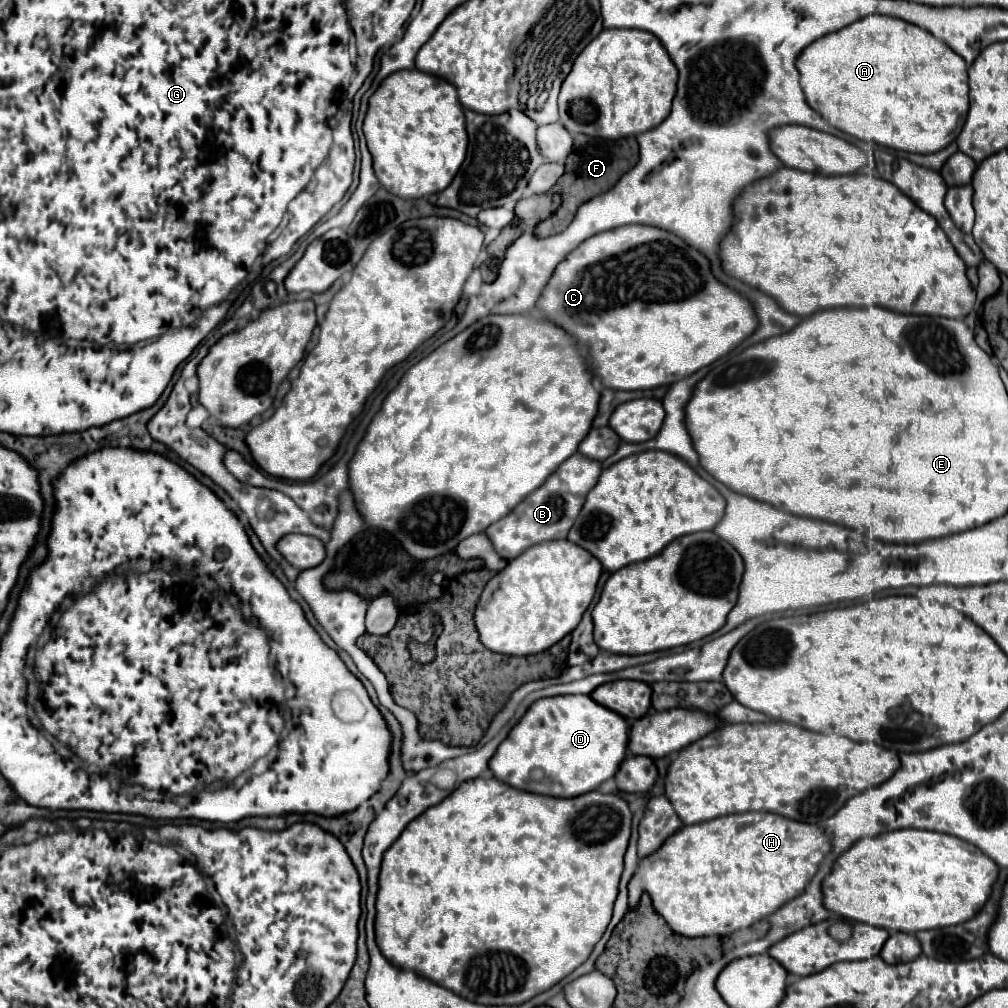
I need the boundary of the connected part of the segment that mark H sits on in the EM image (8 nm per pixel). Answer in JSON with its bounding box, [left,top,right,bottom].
[628,813,830,937]

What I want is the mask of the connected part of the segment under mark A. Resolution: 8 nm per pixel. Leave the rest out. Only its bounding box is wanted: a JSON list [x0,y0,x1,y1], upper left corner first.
[796,15,968,153]

